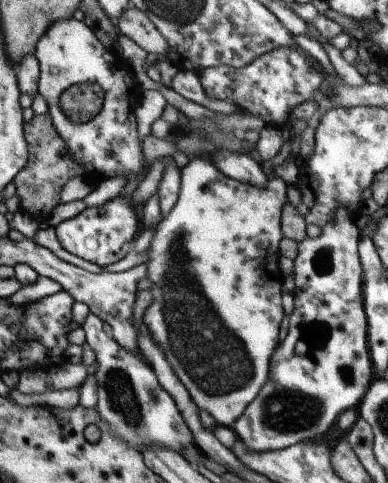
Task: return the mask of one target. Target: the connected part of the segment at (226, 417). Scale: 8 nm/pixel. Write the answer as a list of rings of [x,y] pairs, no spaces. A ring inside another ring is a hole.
[[[194,158],[189,164],[181,169],[181,191],[177,205],[173,211],[157,225],[152,244],[149,248],[149,260],[147,278],[153,284],[150,293],[153,297],[149,301],[144,322],[145,327],[149,330],[153,341],[160,347],[168,362],[172,365],[174,372],[179,379],[185,384],[190,396],[198,409],[206,409],[206,413],[218,423],[230,427],[234,421],[237,421],[245,412],[257,395],[261,392],[261,387],[265,385],[266,379],[269,378],[269,360],[276,350],[278,341],[278,332],[280,323],[285,316],[281,307],[281,293],[283,276],[279,271],[279,242],[283,239],[279,227],[279,218],[281,217],[280,209],[286,200],[286,191],[288,185],[282,182],[278,177],[270,177],[267,185],[262,188],[254,185],[238,183],[232,181],[228,176],[224,177],[210,161],[206,159]]]

